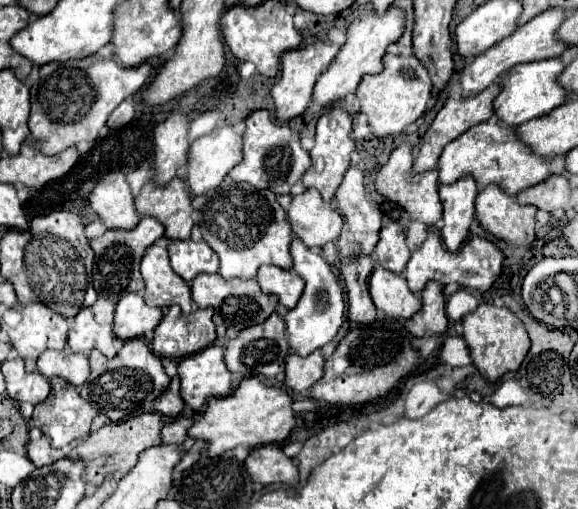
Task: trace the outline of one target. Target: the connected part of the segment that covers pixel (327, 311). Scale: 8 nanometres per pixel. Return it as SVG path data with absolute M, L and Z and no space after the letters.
M294 240L292 242L292 258L294 258L294 270L300 278L304 278L306 288L304 294L298 302L298 306L294 310L288 310L286 314L286 330L288 330L288 342L292 346L294 352L298 352L300 356L306 356L318 348L322 348L326 342L330 342L338 328L344 322L344 292L342 286L336 278L336 274L332 272L330 264L320 256L310 252L310 248L306 244L302 244L302 240Z

